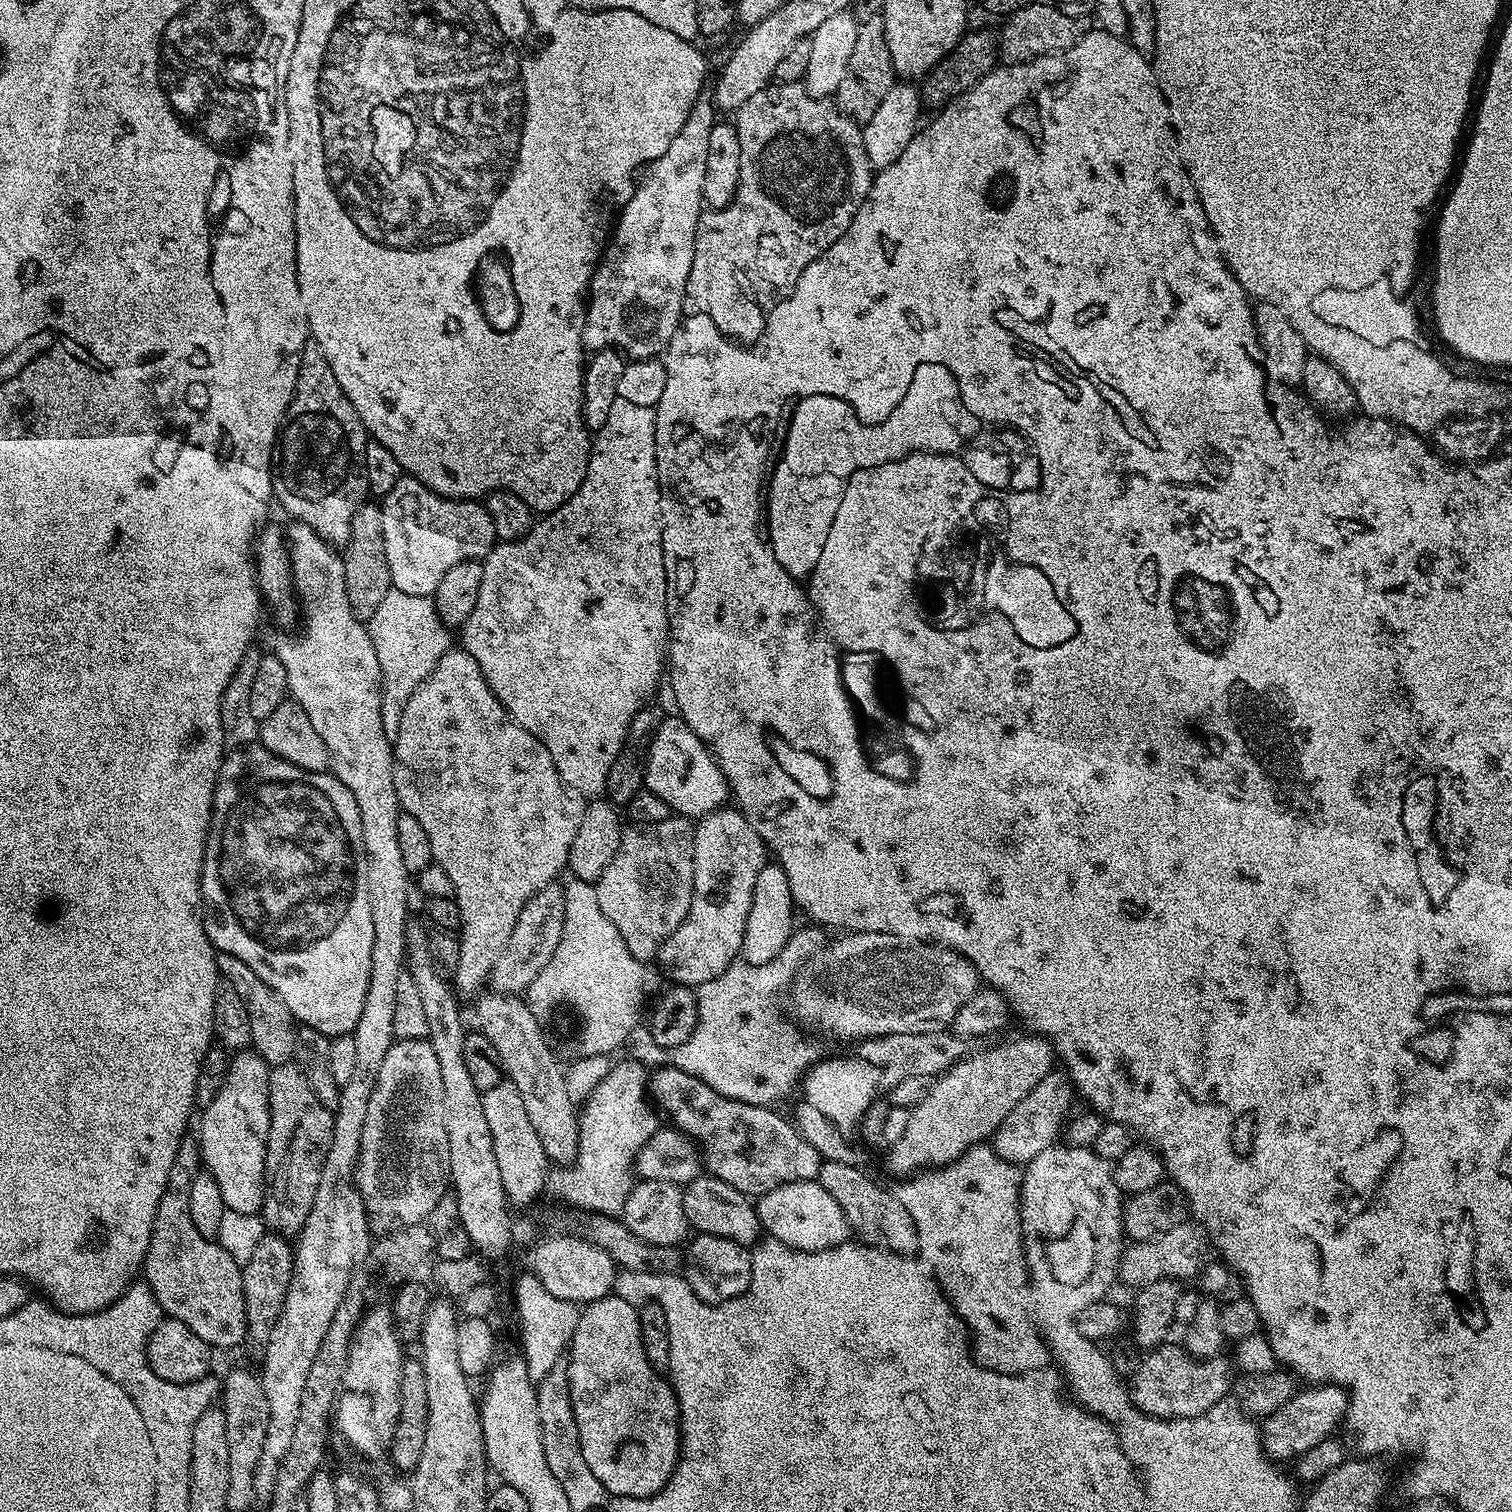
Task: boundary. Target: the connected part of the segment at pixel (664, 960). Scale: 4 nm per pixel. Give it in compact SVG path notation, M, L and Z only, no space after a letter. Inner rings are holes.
M725 806L711 812L695 825L695 830L694 890L690 910L682 926L678 926L678 930L674 930L670 938L666 938L658 957L661 970L676 986L699 986L710 982L710 978L718 978L718 974L722 974L722 970L726 970L726 966L730 966L740 956L742 934L746 934L746 918L750 914L750 902L754 894L754 882L758 879L758 870L762 870L766 863L764 839L735 807Z

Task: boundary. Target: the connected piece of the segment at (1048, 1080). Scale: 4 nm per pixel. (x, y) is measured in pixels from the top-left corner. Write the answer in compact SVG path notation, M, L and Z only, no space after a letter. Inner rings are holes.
M1053 1070L1046 1078L1042 1078L1034 1089L1022 1098L1000 1123L998 1131L992 1137L992 1147L995 1152L1014 1165L1029 1163L1040 1150L1047 1147L1048 1142L1055 1142L1063 1129L1070 1104L1074 1100L1074 1085L1060 1070Z

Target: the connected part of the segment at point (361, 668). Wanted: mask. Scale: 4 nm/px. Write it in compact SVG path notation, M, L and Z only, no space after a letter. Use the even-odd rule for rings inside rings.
M299 522L289 525L286 528L286 539L292 557L292 586L302 613L302 624L304 620L304 629L301 630L300 637L284 634L274 648L274 655L280 659L282 666L286 666L289 697L298 706L302 706L302 710L306 710L306 718L310 718L314 730L318 730L322 742L326 742L331 775L337 776L342 786L346 786L346 790L354 794L354 802L358 802L358 814L362 818L366 890L370 894L370 918L374 922L374 946L362 1018L358 1018L358 1026L351 1033L358 1063L354 1066L354 1075L350 1082L341 1087L340 1101L334 1109L330 1150L326 1154L326 1162L322 1162L322 1178L318 1178L318 1194L314 1194L314 1206L310 1206L310 1218L306 1218L306 1226L300 1231L294 1244L296 1265L292 1271L290 1290L286 1294L282 1314L274 1330L270 1330L270 1338L262 1345L264 1365L258 1368L258 1375L268 1403L268 1425L266 1442L262 1442L262 1458L258 1458L258 1466L254 1470L254 1490L256 1500L260 1502L267 1502L274 1494L278 1466L290 1446L291 1436L294 1435L298 1409L302 1406L302 1389L306 1386L306 1374L314 1362L314 1354L318 1354L318 1346L322 1346L322 1338L326 1338L326 1330L334 1319L334 1310L338 1310L338 1302L342 1302L342 1294L346 1294L353 1276L357 1275L359 1268L356 1267L363 1260L365 1263L369 1259L374 1243L374 1233L368 1227L364 1196L356 1185L360 1143L362 1126L366 1122L366 1106L370 1106L370 1094L378 1078L378 1069L386 1058L386 1050L390 1050L396 1040L394 1005L398 999L398 978L406 972L406 926L410 919L410 873L402 860L401 847L398 846L398 820L401 811L398 794L394 790L393 741L388 740L386 730L382 730L382 670L378 666L378 654L374 654L374 642L370 642L365 621L355 616L346 596L343 555L333 545L327 544L317 532L310 530L310 526Z

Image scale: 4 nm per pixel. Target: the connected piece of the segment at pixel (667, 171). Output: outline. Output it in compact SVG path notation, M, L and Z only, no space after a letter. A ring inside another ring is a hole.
M705 90L700 93L694 106L690 106L690 114L686 122L682 122L682 130L678 130L670 142L670 150L647 165L646 171L639 177L634 194L620 209L610 233L610 243L596 265L586 297L582 342L589 353L614 348L629 361L636 361L655 360L663 357L668 349L670 338L674 338L674 330L678 330L686 315L686 278L690 278L690 266L694 262L694 234L705 207L702 186L706 183L710 130L714 130L717 122L718 109L713 93Z

